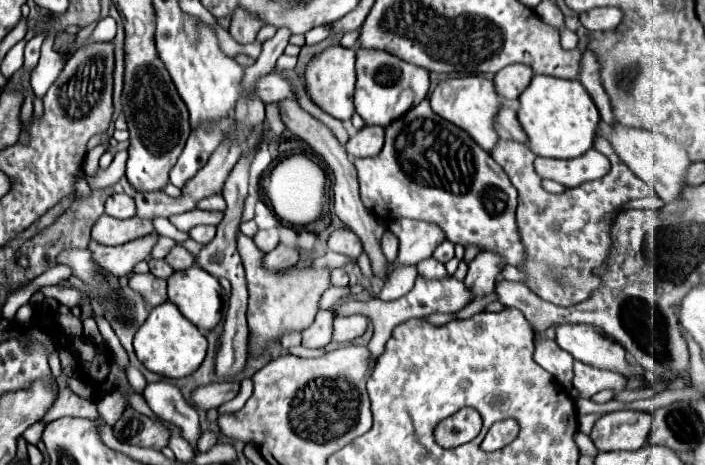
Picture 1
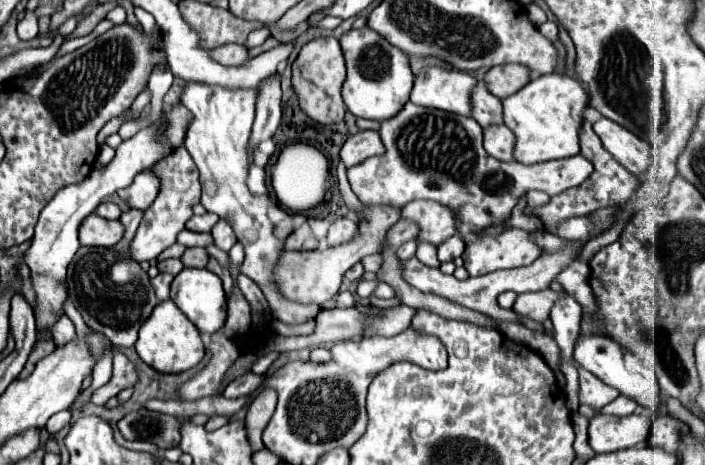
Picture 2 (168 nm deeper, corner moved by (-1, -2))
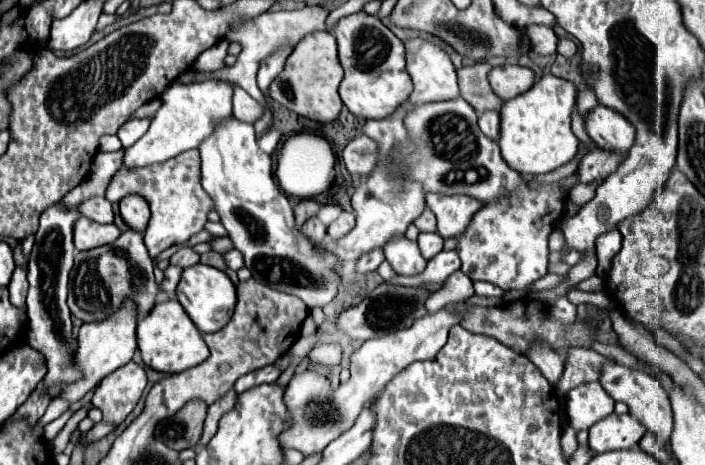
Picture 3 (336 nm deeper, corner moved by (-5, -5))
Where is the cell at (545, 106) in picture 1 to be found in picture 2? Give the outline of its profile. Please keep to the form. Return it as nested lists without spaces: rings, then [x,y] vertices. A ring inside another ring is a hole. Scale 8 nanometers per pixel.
[[[543,74],[531,80],[517,94],[503,100],[503,122],[515,134],[515,160],[537,164],[579,154],[579,128],[589,102],[581,82],[567,74]]]

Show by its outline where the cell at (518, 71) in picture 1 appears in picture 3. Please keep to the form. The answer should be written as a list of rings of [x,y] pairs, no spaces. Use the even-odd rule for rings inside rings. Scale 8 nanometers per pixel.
[[[505,63],[501,67],[491,69],[489,83],[503,101],[509,101],[513,99],[513,95],[521,95],[523,91],[529,91],[533,87],[535,73],[529,67],[521,67],[517,63]]]

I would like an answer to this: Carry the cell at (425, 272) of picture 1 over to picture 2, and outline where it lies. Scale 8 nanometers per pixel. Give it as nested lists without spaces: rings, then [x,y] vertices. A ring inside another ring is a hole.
[[[417,242],[417,254],[415,254],[423,264],[439,268],[439,260],[437,260],[437,246],[429,244],[429,242]]]

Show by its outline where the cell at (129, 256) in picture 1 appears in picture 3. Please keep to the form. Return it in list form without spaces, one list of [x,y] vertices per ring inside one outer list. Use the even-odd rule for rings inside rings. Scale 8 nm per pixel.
[[[189,149],[161,165],[141,167],[141,171],[125,171],[125,175],[121,175],[121,169],[119,169],[117,175],[113,177],[113,183],[109,183],[109,191],[105,197],[111,203],[115,203],[125,195],[139,194],[149,201],[151,219],[145,229],[145,245],[149,255],[155,259],[161,251],[169,249],[171,245],[185,243],[191,235],[199,233],[203,225],[207,223],[207,211],[213,209],[213,201],[203,191],[199,175],[201,175],[199,151]]]

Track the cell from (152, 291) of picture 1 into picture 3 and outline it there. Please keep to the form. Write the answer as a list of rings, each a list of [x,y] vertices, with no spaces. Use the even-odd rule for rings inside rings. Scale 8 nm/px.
[[[169,265],[169,267],[165,269],[165,279],[163,279],[163,283],[161,283],[161,289],[163,289],[169,297],[175,297],[175,287],[177,287],[177,283],[179,283],[179,275],[181,275],[181,267]]]

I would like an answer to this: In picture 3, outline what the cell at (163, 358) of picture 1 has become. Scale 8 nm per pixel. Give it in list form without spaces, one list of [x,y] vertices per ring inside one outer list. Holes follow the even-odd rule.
[[[177,299],[157,303],[153,311],[137,323],[137,345],[143,357],[143,363],[163,373],[181,373],[209,357],[209,347],[203,341],[203,335],[189,319],[185,309]]]

